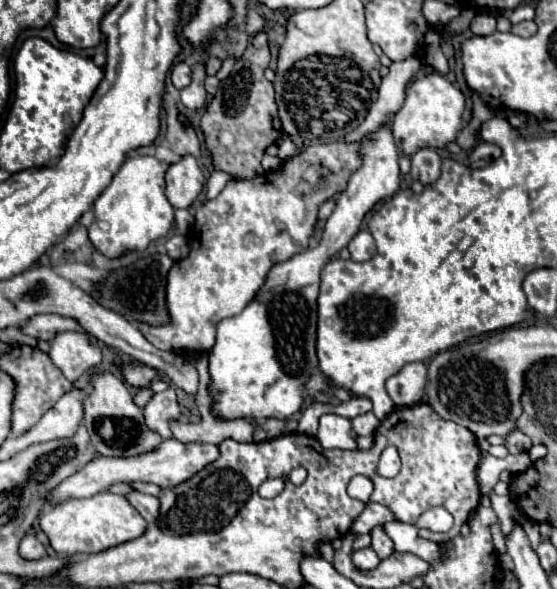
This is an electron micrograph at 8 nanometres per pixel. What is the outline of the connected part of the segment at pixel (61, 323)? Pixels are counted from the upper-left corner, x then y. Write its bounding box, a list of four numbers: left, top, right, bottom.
[20,316,82,340]

